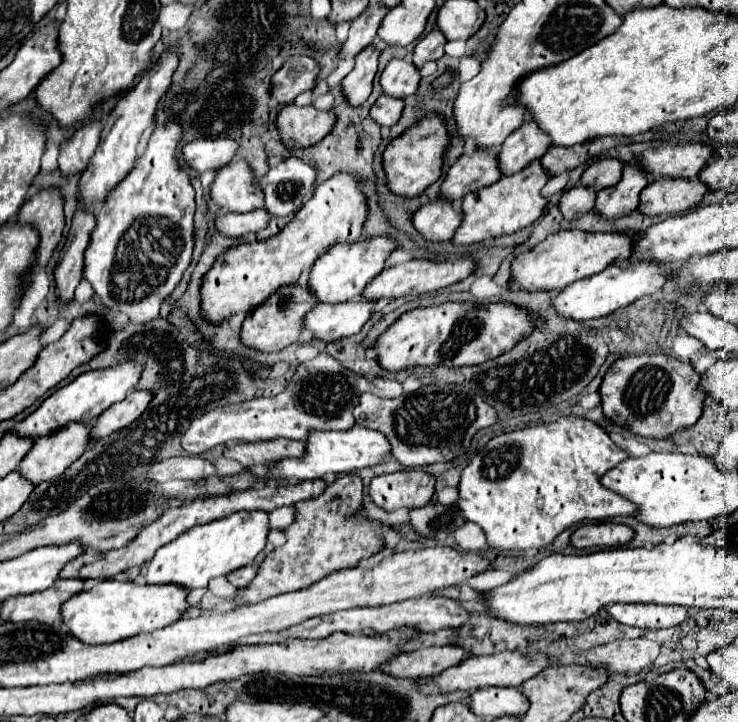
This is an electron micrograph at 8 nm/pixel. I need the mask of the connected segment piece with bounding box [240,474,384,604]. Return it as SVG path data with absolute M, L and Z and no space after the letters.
M344 474L328 484L320 496L296 504L296 520L284 530L286 544L264 558L254 582L240 590L240 602L260 602L276 594L308 588L320 578L344 568L352 568L360 558L376 554L384 546L380 526L372 522L358 526L346 522L348 516L362 508L362 490L362 480L356 474Z

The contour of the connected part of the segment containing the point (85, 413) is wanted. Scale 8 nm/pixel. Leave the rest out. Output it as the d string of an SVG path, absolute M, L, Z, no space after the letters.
M122 362L122 364L106 368L106 370L84 372L68 386L58 388L54 394L50 394L38 406L38 410L34 410L24 420L16 422L10 428L10 432L16 436L22 436L22 438L38 438L38 436L48 436L48 434L64 428L70 422L84 422L86 426L90 426L104 410L108 410L112 404L116 404L128 396L128 392L136 386L136 382L140 378L140 372L142 372L142 366L136 362Z

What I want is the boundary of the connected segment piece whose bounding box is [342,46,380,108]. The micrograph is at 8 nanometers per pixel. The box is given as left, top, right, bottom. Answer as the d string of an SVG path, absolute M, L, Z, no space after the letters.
M368 46L356 56L354 70L342 80L342 92L348 100L350 106L358 108L366 102L366 98L372 92L372 80L378 70L378 56L380 48L378 46Z

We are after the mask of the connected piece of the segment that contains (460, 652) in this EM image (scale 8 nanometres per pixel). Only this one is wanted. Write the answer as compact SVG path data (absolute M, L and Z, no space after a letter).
M446 644L446 646L420 648L414 652L402 652L398 654L398 658L392 658L380 668L398 678L426 678L436 676L450 666L458 666L466 658L470 658L470 652L466 648Z

